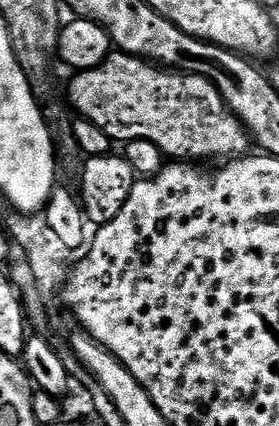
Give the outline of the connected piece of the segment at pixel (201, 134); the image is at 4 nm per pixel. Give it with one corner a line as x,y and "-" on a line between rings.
111,52
105,63
95,69
75,72
70,81
70,101
79,118
92,122
109,135
111,142
127,143
147,140
154,143
170,159
182,163
206,163
209,157
237,159
251,148
252,138
236,114
230,112
226,100
206,77
185,71
171,71
132,53

